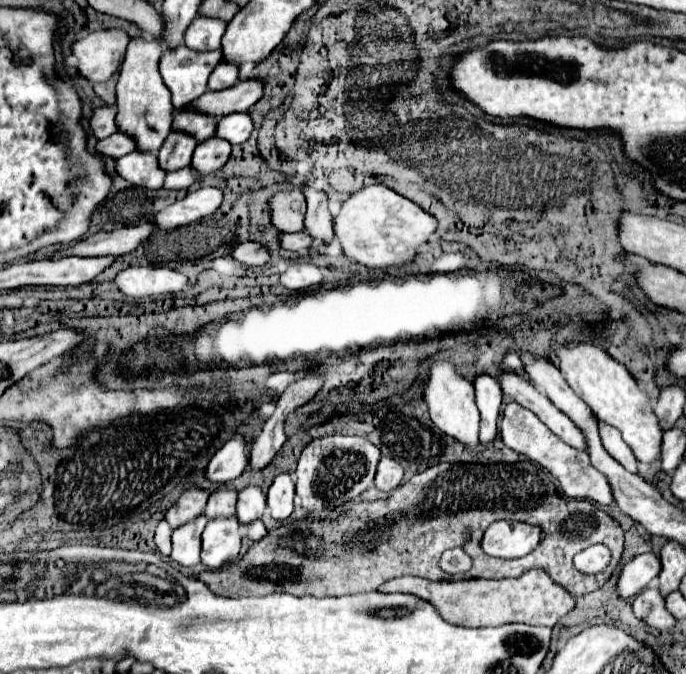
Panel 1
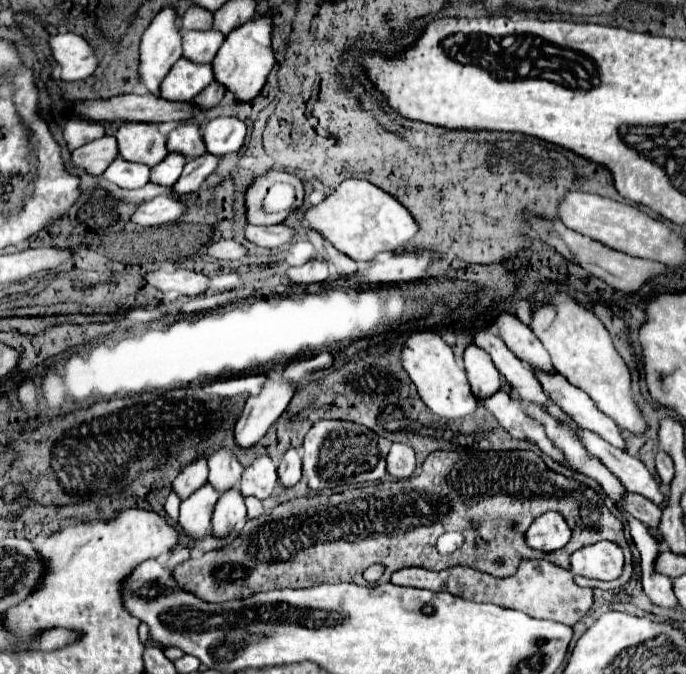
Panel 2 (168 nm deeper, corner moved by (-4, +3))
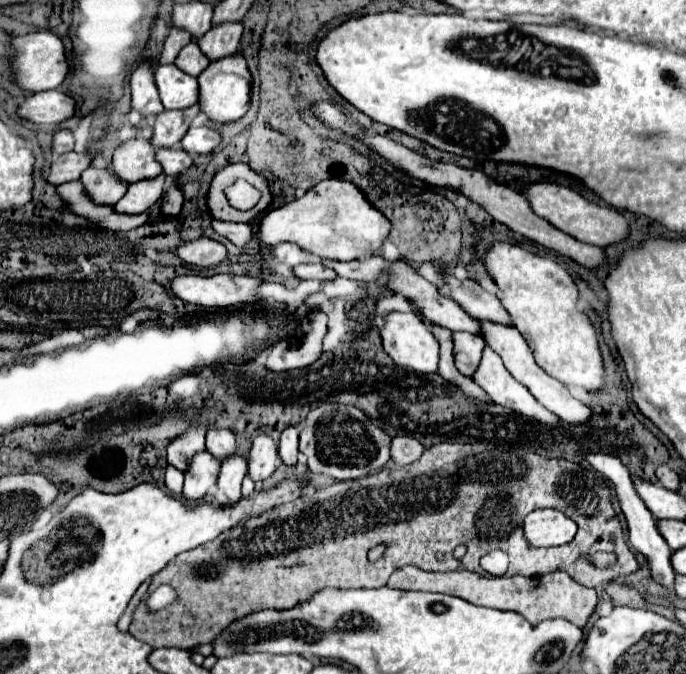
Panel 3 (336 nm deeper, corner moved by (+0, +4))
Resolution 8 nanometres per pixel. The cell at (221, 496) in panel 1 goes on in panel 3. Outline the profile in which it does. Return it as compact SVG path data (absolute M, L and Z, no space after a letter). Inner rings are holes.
M215 425L207 427L207 451L211 451L219 461L235 453L235 435L231 429L219 429Z

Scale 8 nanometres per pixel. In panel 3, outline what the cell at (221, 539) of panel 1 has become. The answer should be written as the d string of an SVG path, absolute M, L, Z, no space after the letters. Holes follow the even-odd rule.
M233 453L221 461L215 499L219 505L231 505L241 497L241 481L247 475L247 457Z

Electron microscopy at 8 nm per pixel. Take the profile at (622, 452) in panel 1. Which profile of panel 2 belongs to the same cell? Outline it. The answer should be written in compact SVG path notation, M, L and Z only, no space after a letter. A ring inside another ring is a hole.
M537 372L535 376L543 384L543 390L553 398L553 402L559 404L579 426L599 434L603 440L607 440L615 448L627 450L621 428L611 418L607 418L583 390L579 390L577 386L571 386L559 374L549 376L549 374Z

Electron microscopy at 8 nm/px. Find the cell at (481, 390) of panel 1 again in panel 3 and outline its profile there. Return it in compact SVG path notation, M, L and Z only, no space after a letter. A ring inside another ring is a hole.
M453 333L453 355L455 355L455 367L459 373L471 377L481 361L481 351L485 343L481 337L475 337L473 333Z

